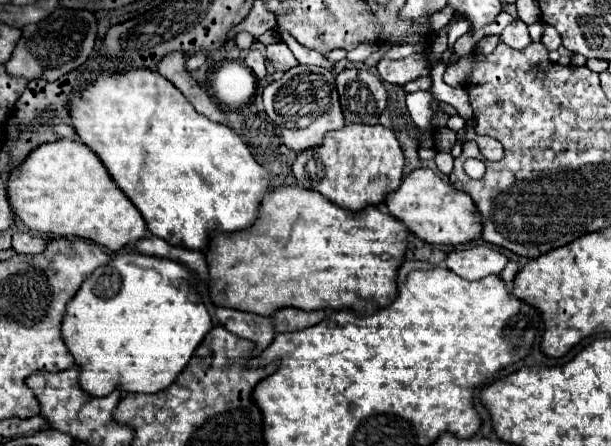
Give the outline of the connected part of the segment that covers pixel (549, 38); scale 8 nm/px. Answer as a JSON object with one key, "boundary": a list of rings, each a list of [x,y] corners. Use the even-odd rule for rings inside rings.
{"boundary":[[[545,26],[545,34],[543,34],[541,42],[543,42],[549,50],[555,50],[555,48],[561,44],[561,38],[559,38],[559,34],[553,30],[553,26]]]}

